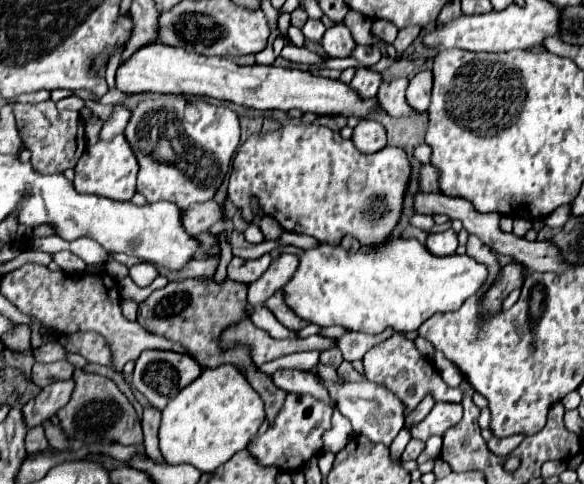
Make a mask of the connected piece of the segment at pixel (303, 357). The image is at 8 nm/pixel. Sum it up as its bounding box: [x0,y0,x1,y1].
[259,351,319,374]

